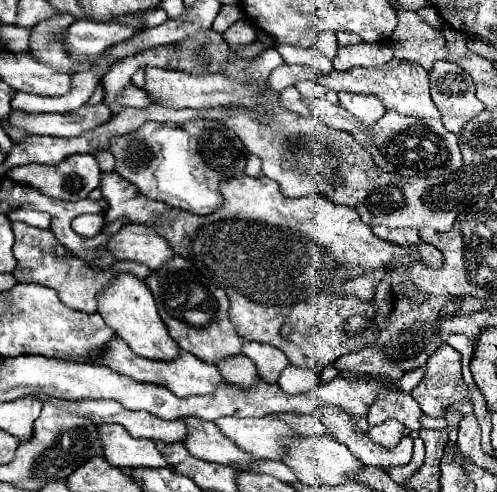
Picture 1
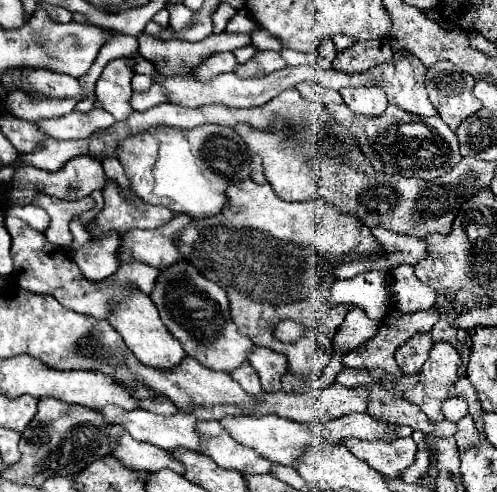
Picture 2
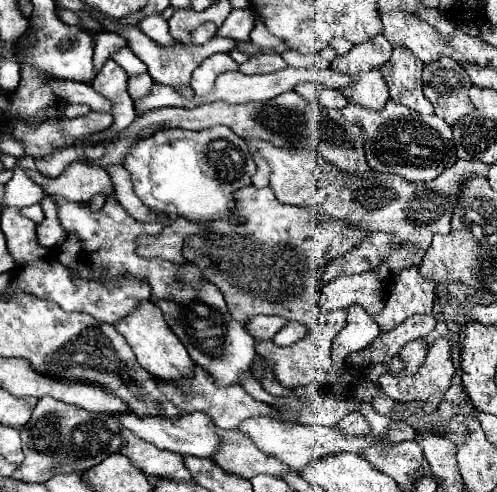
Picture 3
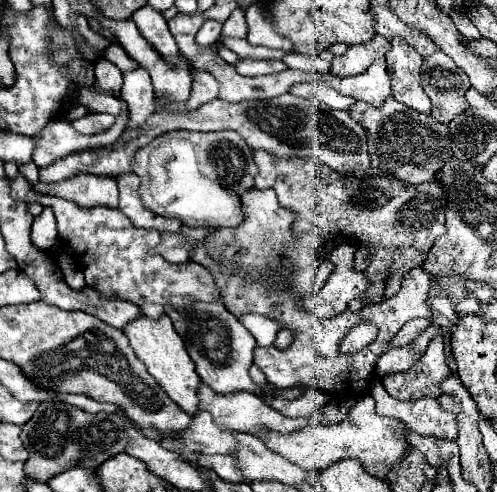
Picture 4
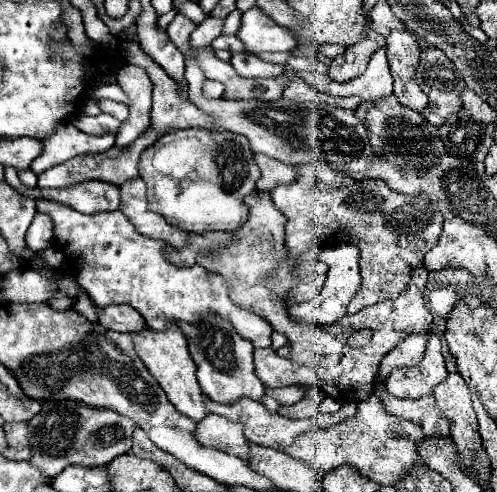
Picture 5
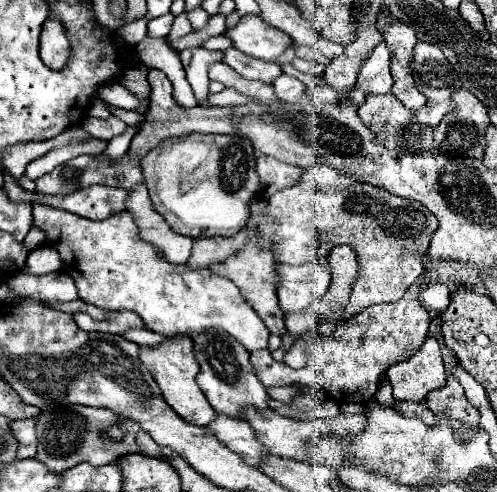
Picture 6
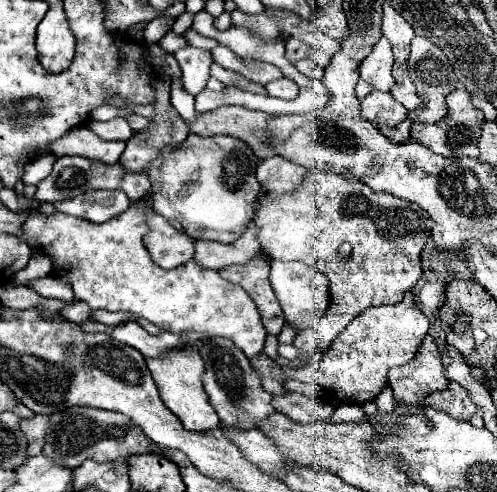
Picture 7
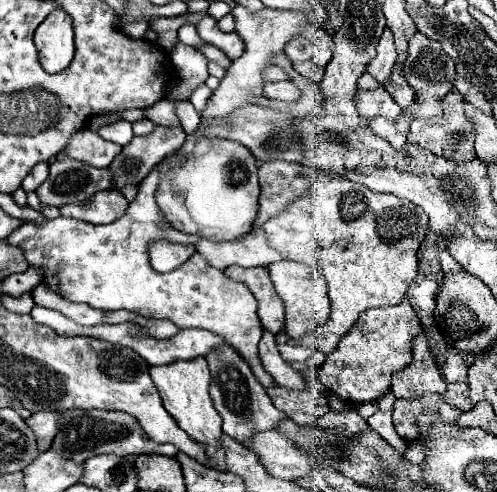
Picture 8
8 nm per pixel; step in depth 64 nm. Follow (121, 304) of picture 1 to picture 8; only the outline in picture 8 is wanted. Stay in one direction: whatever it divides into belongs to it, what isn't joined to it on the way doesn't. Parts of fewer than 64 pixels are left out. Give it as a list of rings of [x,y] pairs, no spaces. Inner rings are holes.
[[[204,358],[196,360],[178,360],[176,364],[166,366],[150,366],[150,376],[162,396],[162,404],[166,412],[176,420],[176,424],[198,444],[204,444],[208,466],[212,466],[218,472],[226,472],[226,456],[224,448],[220,446],[222,436],[222,420],[220,414],[214,408],[214,402],[210,398],[210,370]]]

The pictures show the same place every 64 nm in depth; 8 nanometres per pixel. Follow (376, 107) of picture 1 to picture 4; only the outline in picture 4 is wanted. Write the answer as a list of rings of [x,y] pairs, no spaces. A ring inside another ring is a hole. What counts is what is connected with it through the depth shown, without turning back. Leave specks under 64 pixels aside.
[[[374,60],[364,74],[352,78],[336,78],[332,74],[320,74],[320,82],[338,90],[344,96],[364,100],[372,106],[380,106],[390,96],[390,76],[386,72],[386,60]]]

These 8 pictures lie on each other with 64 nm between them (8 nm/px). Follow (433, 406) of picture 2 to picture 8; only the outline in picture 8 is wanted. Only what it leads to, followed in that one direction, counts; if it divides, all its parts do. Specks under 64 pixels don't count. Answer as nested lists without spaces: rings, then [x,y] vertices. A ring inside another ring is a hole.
[[[424,334],[412,342],[412,362],[392,376],[392,392],[396,398],[418,398],[422,392],[446,392],[446,382],[428,350]]]

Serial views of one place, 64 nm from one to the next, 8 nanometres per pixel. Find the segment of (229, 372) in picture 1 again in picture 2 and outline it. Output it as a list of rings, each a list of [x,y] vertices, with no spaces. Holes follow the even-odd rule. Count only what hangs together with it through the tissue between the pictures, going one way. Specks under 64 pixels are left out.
[[[246,362],[244,366],[238,368],[238,372],[232,372],[232,378],[252,396],[260,396],[262,394],[262,388],[260,388],[260,380],[258,380],[258,374],[256,370]]]

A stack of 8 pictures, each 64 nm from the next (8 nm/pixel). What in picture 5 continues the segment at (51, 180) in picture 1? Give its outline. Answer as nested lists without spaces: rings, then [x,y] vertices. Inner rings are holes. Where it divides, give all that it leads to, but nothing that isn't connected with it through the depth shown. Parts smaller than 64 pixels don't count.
[[[14,168],[6,170],[6,182],[20,194],[28,196],[32,200],[52,200],[58,204],[66,204],[82,214],[100,214],[100,212],[112,212],[120,206],[120,188],[108,182],[82,182],[74,184],[64,190],[40,190],[40,188],[26,188],[20,184],[18,174]]]

